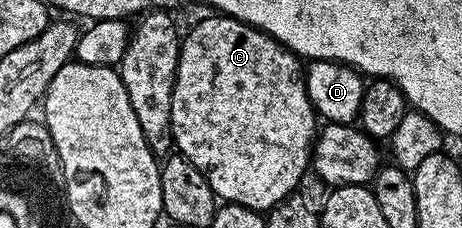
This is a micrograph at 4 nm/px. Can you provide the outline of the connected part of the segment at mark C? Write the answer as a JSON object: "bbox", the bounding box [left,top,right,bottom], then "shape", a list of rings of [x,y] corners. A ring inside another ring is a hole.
{"bbox":[172,16,318,211],"shape":[[[211,16],[205,21],[198,22],[188,34],[185,32],[180,43],[180,58],[176,68],[176,82],[172,96],[172,139],[179,156],[194,163],[194,167],[198,167],[198,171],[202,171],[202,175],[206,175],[206,183],[210,183],[210,187],[216,192],[217,198],[221,202],[229,205],[241,205],[244,208],[257,211],[267,211],[285,201],[287,197],[293,196],[299,190],[296,188],[299,187],[304,172],[307,174],[310,169],[312,147],[318,132],[318,118],[316,110],[310,103],[310,95],[306,91],[305,70],[302,68],[301,58],[297,54],[280,44],[279,41],[269,37],[268,34],[263,33],[262,30],[233,17]]]}

